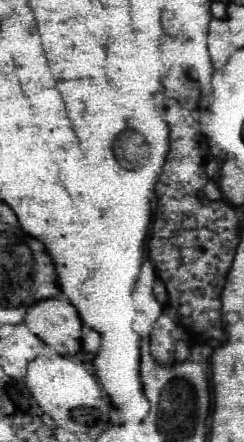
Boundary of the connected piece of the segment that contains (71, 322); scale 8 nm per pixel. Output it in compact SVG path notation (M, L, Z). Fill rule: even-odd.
M62 296L40 298L34 302L26 310L22 324L60 354L74 354L78 350L78 334L82 324L76 308Z

